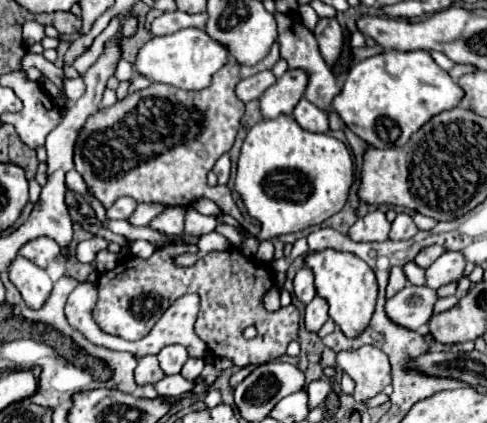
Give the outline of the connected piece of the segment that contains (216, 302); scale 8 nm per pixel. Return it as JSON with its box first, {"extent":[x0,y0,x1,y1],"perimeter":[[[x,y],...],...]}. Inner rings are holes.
{"extent":[93,246,299,368],"perimeter":[[[167,246],[155,250],[149,258],[127,256],[119,260],[113,270],[103,272],[97,280],[99,302],[93,310],[93,318],[101,330],[117,334],[123,340],[141,340],[177,298],[197,294],[201,308],[195,322],[195,334],[207,344],[215,358],[229,358],[239,368],[247,364],[259,366],[281,358],[287,352],[287,344],[299,336],[299,314],[269,314],[263,308],[263,296],[273,286],[271,270],[255,258],[241,254],[239,248],[209,252],[187,268],[177,266],[175,258],[187,252],[195,254],[197,248]],[[247,326],[257,328],[253,340],[243,336]]]}

